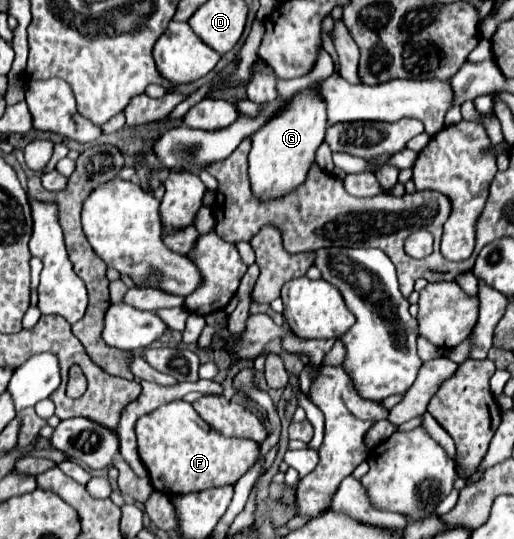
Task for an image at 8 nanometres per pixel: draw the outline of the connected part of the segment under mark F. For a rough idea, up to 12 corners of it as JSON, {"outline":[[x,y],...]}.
{"outline":[[185,400],[139,418],[163,494],[235,484],[259,444],[225,438]]}

